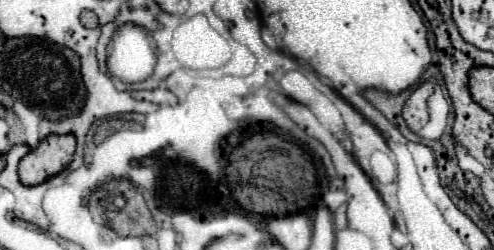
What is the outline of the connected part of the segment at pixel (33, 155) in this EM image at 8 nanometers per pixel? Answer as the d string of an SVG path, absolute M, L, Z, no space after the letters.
M49 134L39 142L19 164L19 178L23 184L33 186L45 182L49 176L61 172L71 160L75 152L75 136L73 134Z

